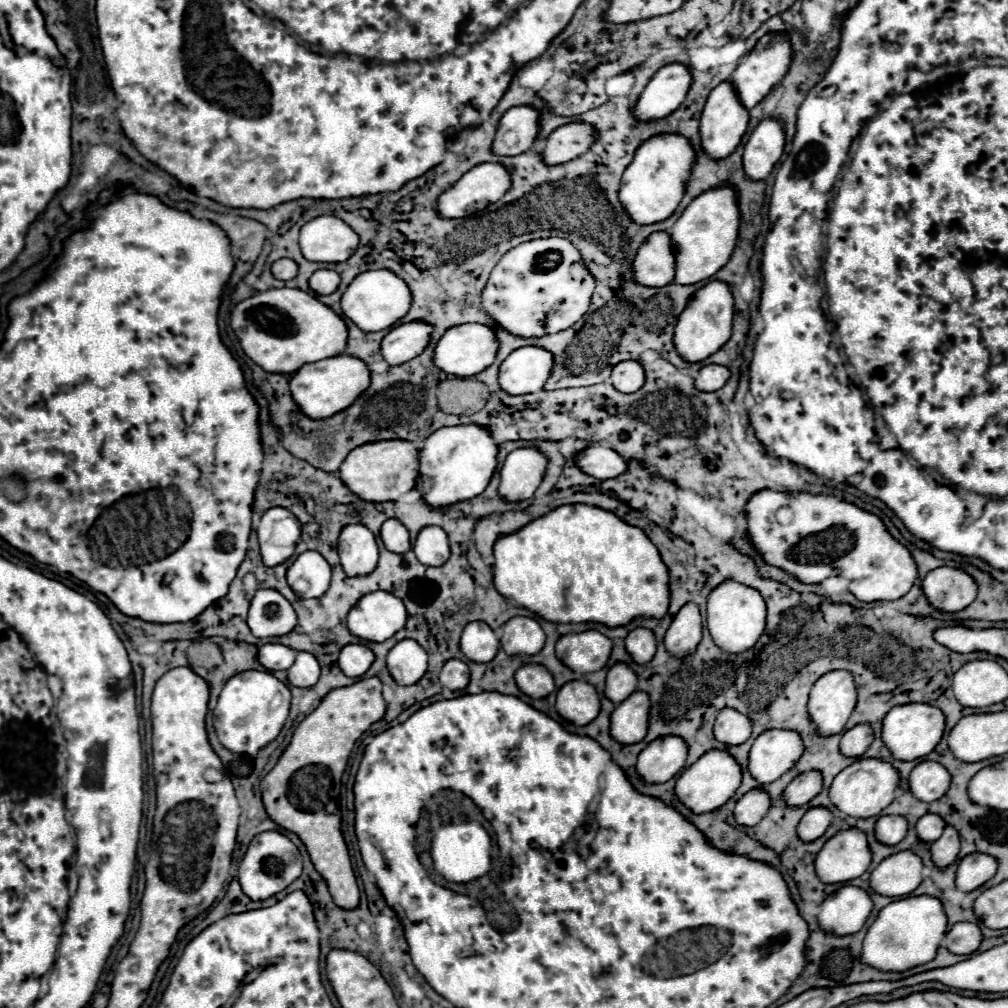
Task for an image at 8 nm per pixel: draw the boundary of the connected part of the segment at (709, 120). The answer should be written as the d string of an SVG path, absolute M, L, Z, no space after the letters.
M722 82L720 86L716 86L710 92L708 102L706 102L706 106L702 110L702 116L700 116L700 142L702 142L702 150L712 160L722 160L722 158L730 156L736 150L736 146L740 144L746 128L748 128L748 110L738 102L732 84L730 82Z

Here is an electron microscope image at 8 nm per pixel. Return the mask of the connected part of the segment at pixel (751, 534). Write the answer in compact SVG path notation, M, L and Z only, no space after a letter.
M760 490L746 502L744 514L748 538L762 560L770 566L782 568L804 584L820 584L824 578L844 576L850 584L850 592L862 602L898 600L916 584L916 564L910 552L888 534L880 518L856 508L854 504L822 494Z

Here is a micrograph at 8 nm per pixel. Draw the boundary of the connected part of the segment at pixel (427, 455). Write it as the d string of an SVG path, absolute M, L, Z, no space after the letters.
M474 424L440 428L430 434L420 448L418 480L414 488L432 508L444 508L470 500L488 486L488 480L496 470L496 452L498 446L494 444L492 436L484 432L484 428L476 428Z

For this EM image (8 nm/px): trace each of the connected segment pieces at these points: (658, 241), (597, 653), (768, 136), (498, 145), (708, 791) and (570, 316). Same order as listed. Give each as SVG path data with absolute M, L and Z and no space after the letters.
M654 232L648 236L632 260L634 280L642 286L662 288L672 282L676 264L672 256L672 242L666 232Z
M598 630L566 634L556 642L558 660L578 674L602 670L610 658L610 650L612 640L608 640Z
M778 120L760 122L744 146L742 168L750 180L764 180L784 152L784 130Z
M532 106L510 108L498 122L492 152L498 156L516 156L532 148L538 136L538 112Z
M712 750L682 772L682 776L676 782L674 794L694 814L706 814L726 804L732 798L732 794L738 790L740 782L742 782L742 770L736 764L736 760L732 760L732 756L724 750Z
M540 238L524 242L508 250L500 262L490 272L490 278L482 290L482 310L492 318L492 322L512 336L522 338L540 338L546 334L556 334L560 330L576 324L588 310L588 300L594 292L592 274L584 268L580 254L566 238Z

